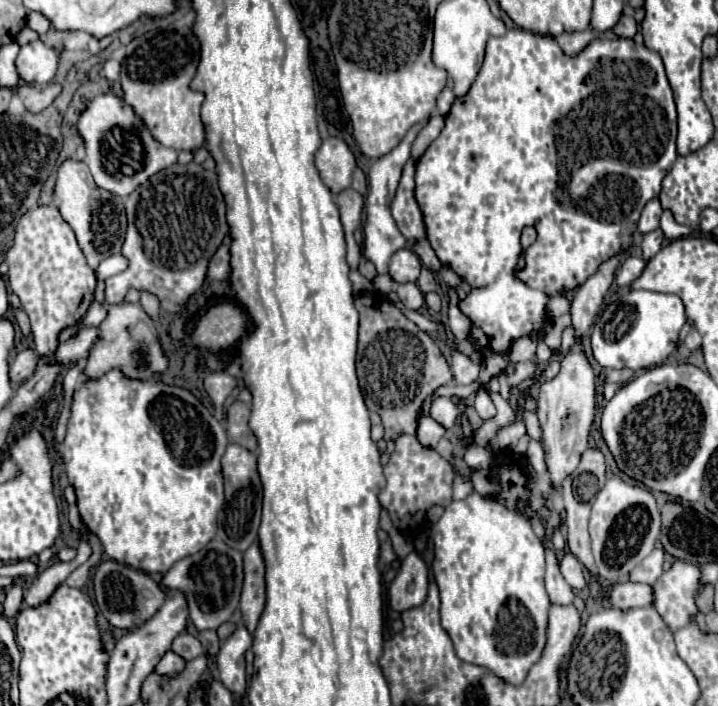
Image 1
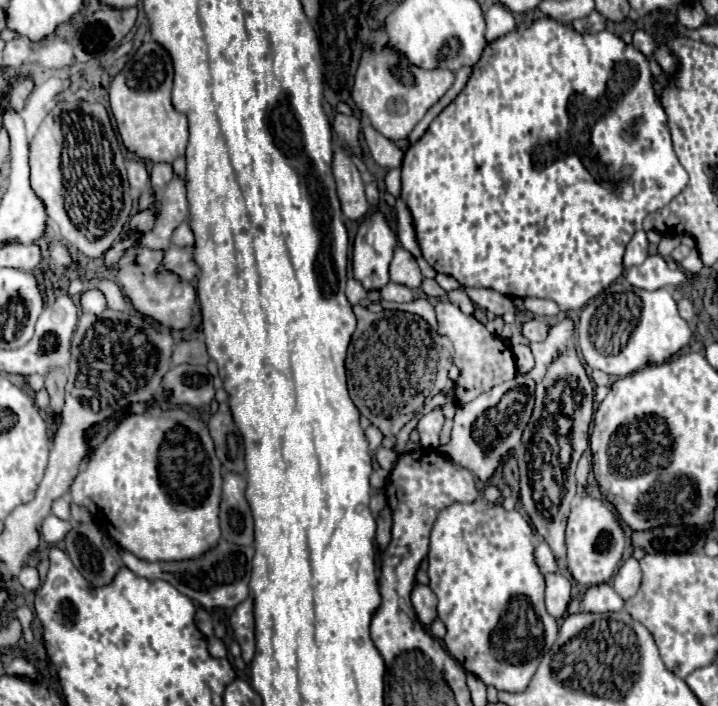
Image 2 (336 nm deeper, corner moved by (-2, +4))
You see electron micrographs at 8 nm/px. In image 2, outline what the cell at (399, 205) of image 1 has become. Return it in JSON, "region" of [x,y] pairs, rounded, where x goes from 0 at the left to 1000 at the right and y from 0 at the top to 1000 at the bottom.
{"region":[[[554,283],[552,289],[552,309],[554,309],[554,340],[557,346],[574,357],[577,363],[585,357],[582,343],[579,343],[579,329],[577,329],[577,317],[574,317],[574,303],[568,300],[565,289]]]}

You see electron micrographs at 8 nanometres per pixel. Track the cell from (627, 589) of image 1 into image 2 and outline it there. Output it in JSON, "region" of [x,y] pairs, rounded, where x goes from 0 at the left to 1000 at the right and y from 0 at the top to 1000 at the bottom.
{"region":[[[833,827],[819,833],[811,847],[811,856],[816,867],[858,867],[869,861],[869,850],[850,827]]]}

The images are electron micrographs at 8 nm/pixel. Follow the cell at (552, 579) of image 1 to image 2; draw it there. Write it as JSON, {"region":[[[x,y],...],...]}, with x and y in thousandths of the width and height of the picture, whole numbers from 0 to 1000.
{"region":[[[780,810],[760,813],[758,819],[760,819],[760,861],[772,875],[783,875],[794,853],[794,822]]]}

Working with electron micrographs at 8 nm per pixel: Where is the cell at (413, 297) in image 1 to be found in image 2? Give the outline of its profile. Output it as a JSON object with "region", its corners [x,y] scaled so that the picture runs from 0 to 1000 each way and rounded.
{"region":[[[540,399],[532,411],[529,411],[535,425],[543,428],[574,428],[577,425],[577,411],[571,411],[568,405],[552,402],[552,399]]]}

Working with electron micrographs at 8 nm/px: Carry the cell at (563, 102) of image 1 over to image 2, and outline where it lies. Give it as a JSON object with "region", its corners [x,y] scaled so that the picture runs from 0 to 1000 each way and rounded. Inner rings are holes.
{"region":[[[758,23],[741,31],[721,31],[713,45],[682,59],[660,93],[649,125],[604,167],[599,184],[593,184],[593,190],[568,210],[560,227],[560,283],[574,300],[579,337],[596,374],[607,385],[635,394],[643,405],[685,408],[708,422],[766,422],[786,442],[813,436],[819,425],[833,419],[861,391],[866,391],[872,346],[883,329],[894,323],[894,312],[916,295],[925,295],[958,261],[958,246],[936,210],[928,159],[911,119],[905,85],[880,62],[872,62],[864,51],[847,42],[833,48],[808,48],[797,37]],[[866,238],[880,241],[877,258],[883,263],[883,280],[875,286],[861,278],[861,246]]]}

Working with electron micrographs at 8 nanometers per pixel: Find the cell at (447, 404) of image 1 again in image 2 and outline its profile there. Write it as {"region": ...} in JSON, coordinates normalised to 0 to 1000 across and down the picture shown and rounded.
{"region":[[[602,581],[602,584],[588,589],[579,609],[585,612],[585,626],[591,635],[607,635],[610,632],[610,615],[618,603],[618,595],[621,592],[618,592],[616,581]]]}

